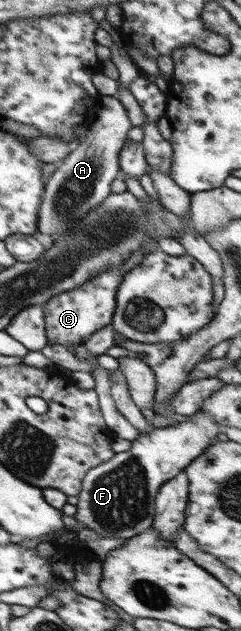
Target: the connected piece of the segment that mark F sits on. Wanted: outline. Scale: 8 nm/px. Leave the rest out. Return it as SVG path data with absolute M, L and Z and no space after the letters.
M200 410L190 416L188 422L152 428L148 434L139 435L127 452L115 453L112 459L88 470L82 479L81 491L77 494L76 521L106 538L129 539L141 532L146 532L153 524L156 514L155 498L160 487L184 470L201 453L204 453L208 446L214 443L214 438L219 434L219 427L220 425L208 413Z

